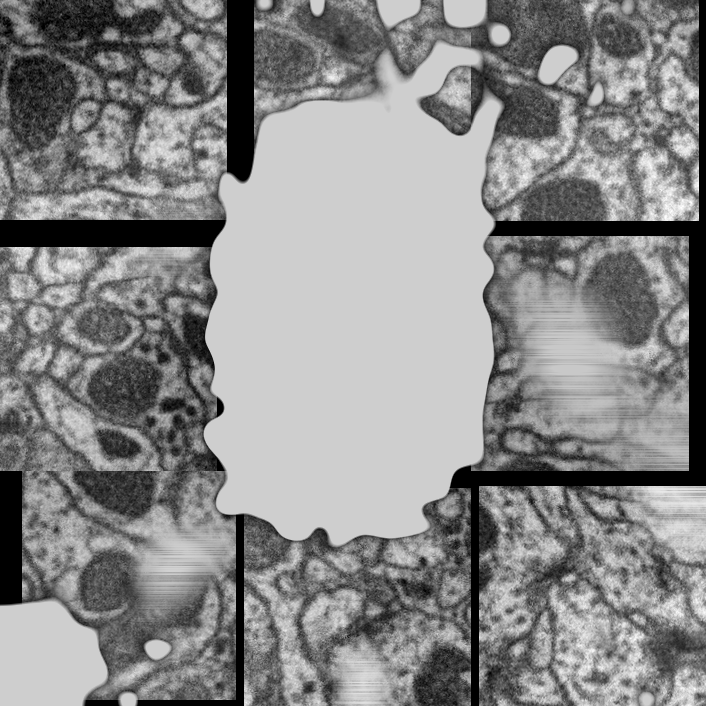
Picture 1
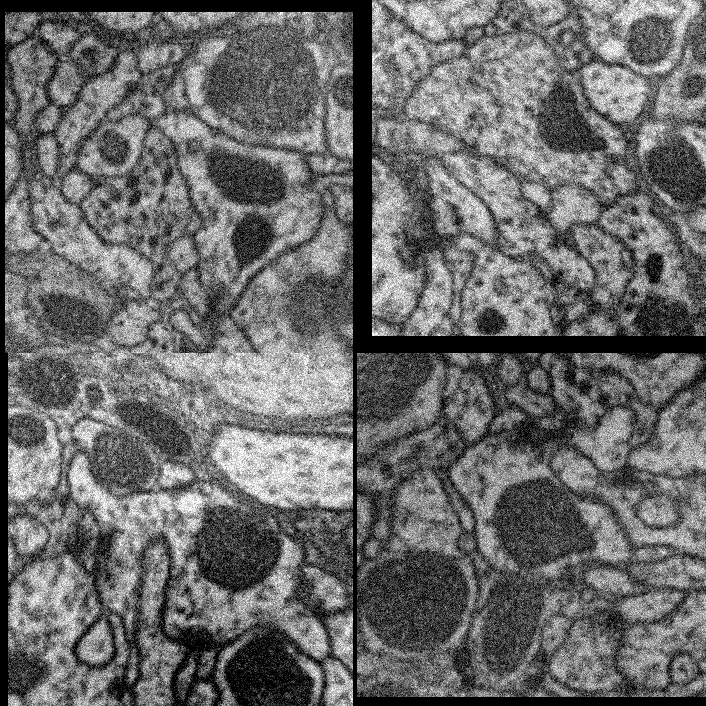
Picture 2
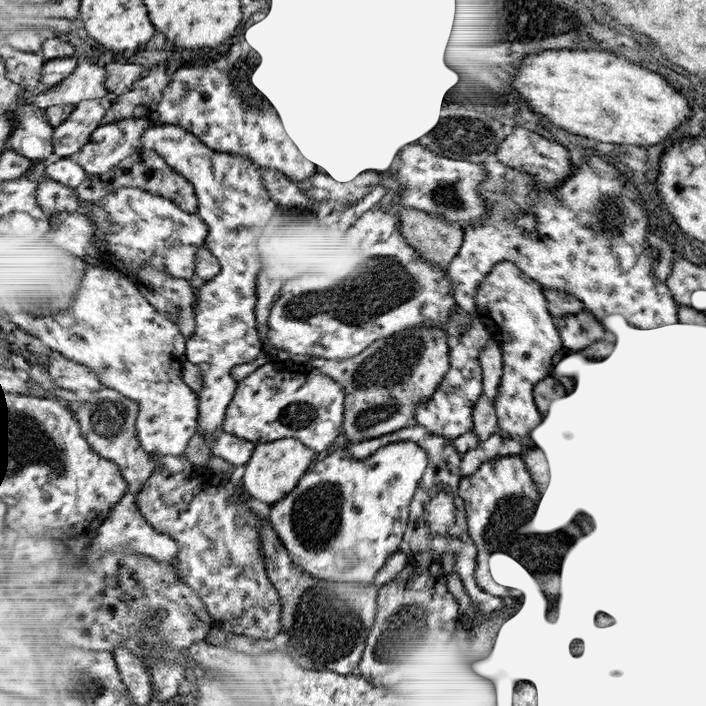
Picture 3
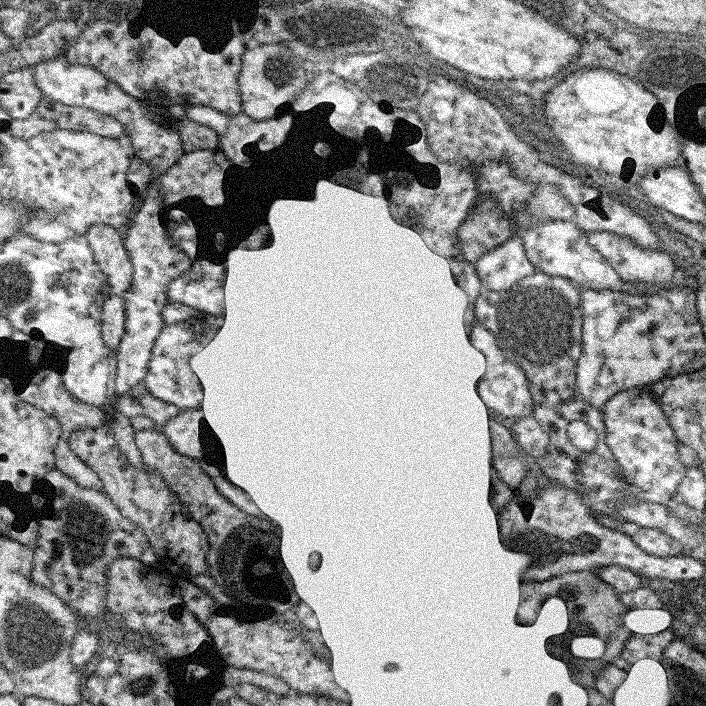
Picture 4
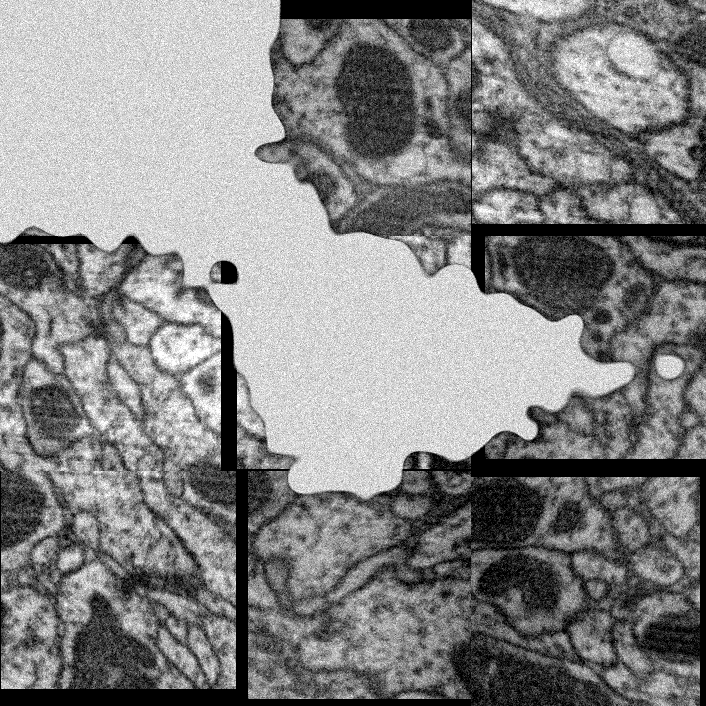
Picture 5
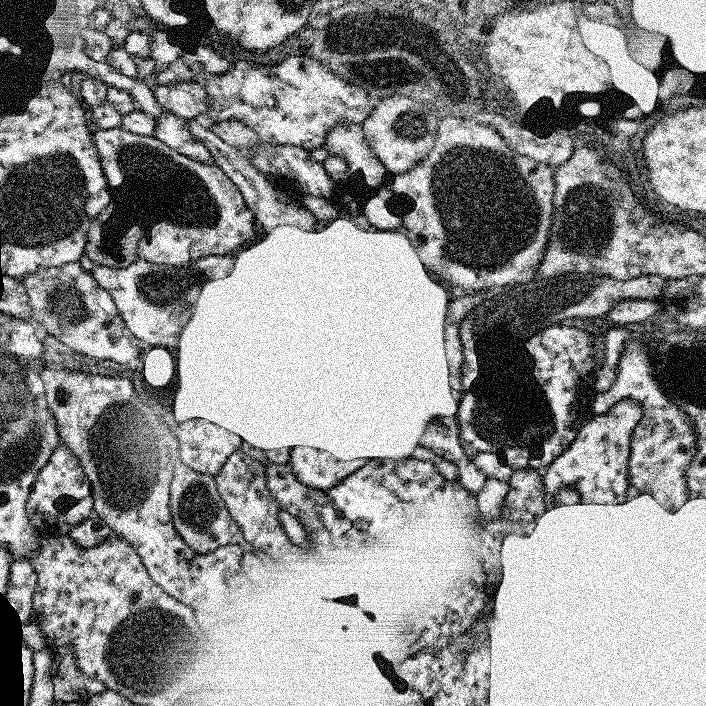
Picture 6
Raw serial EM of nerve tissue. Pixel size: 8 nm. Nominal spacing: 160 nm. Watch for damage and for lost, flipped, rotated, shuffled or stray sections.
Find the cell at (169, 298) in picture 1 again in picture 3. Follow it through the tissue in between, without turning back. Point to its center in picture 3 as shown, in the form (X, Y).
(233, 200)

